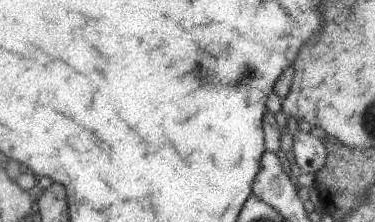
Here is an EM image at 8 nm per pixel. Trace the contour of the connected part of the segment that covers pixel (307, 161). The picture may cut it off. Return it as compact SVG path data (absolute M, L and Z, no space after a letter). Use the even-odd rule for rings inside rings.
M300 130L295 132L293 154L303 173L316 173L327 162L327 148L325 148L324 141L316 138L312 133Z

